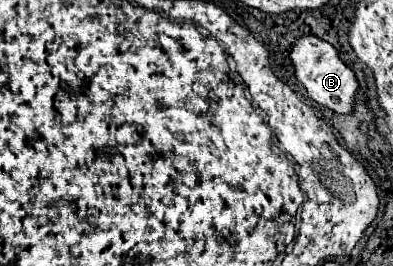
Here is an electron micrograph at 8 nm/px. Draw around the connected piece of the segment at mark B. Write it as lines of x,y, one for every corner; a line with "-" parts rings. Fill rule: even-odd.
304,35
304,37
296,39
296,43
290,47
290,61
294,65
296,79
304,85
304,89
308,91
308,95
314,101
326,105
328,109
332,109
336,113
352,111
358,81
354,77
354,71
342,63
342,59
338,57
336,49
330,43
326,43
324,39
316,37
316,35

